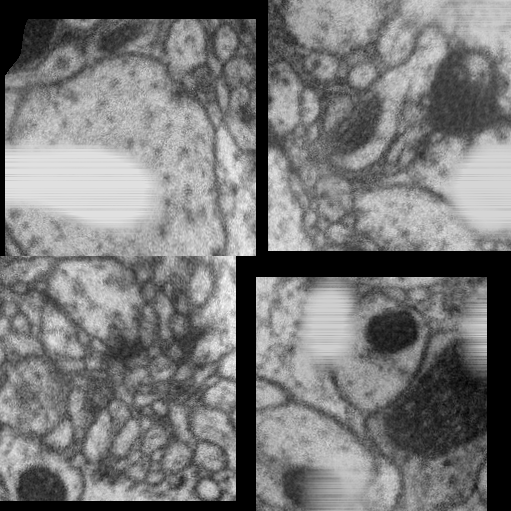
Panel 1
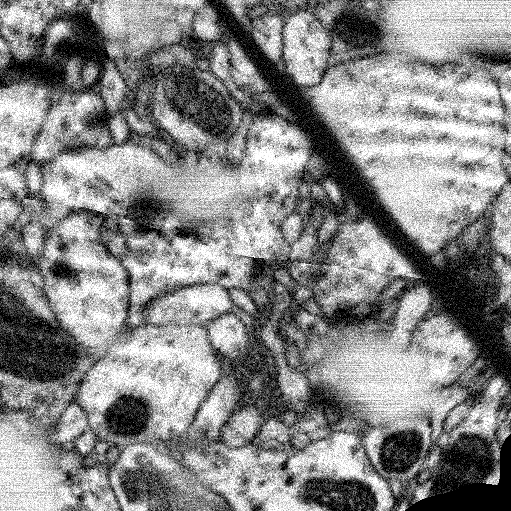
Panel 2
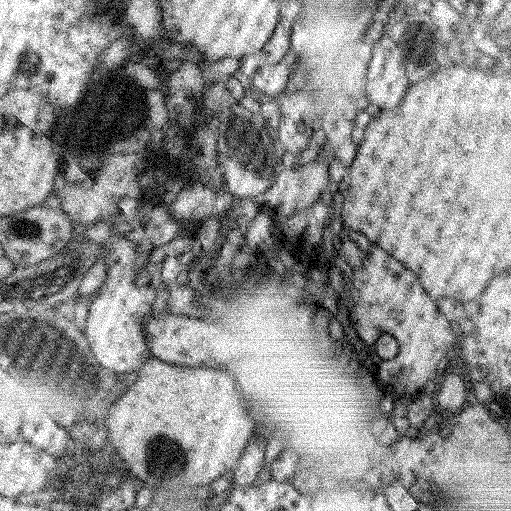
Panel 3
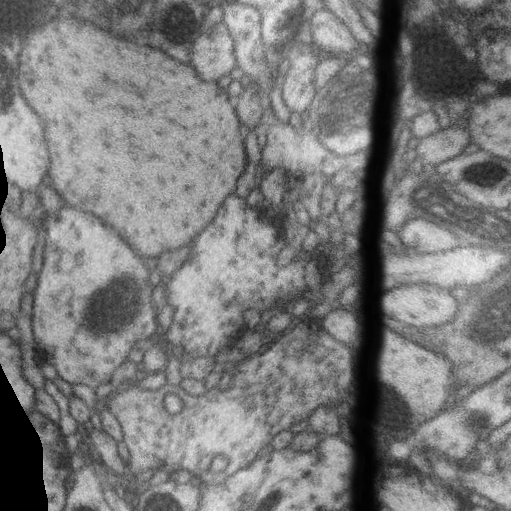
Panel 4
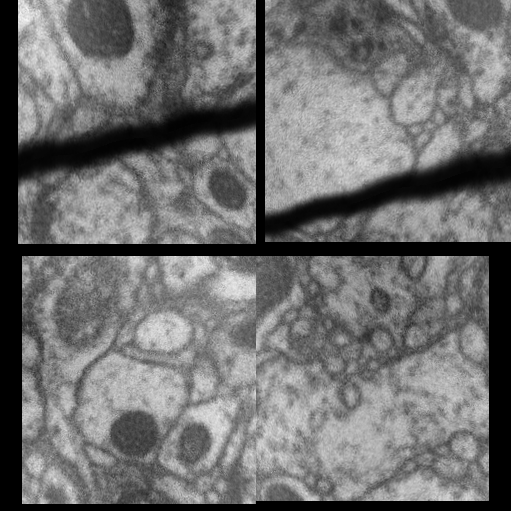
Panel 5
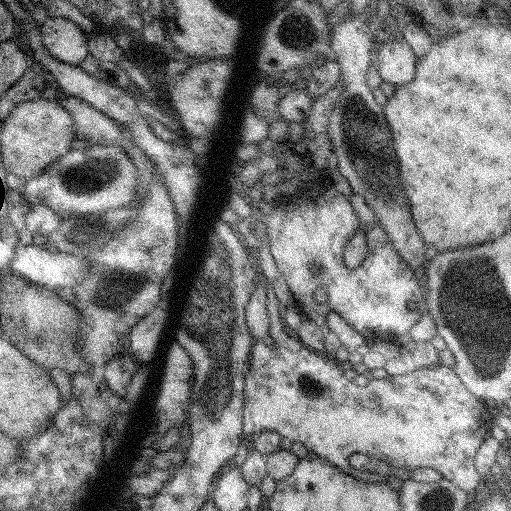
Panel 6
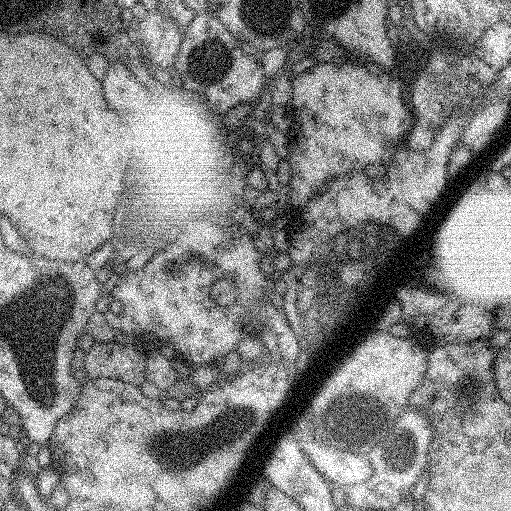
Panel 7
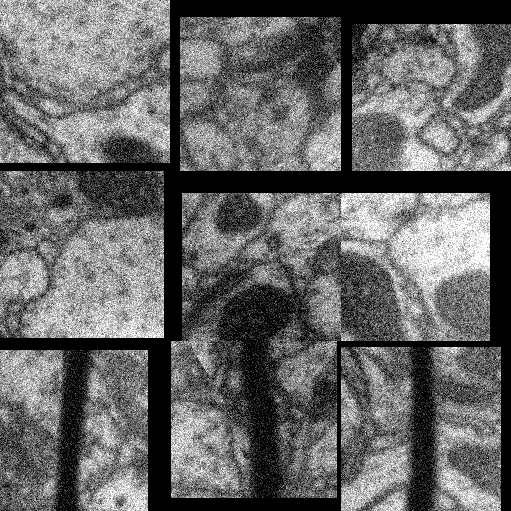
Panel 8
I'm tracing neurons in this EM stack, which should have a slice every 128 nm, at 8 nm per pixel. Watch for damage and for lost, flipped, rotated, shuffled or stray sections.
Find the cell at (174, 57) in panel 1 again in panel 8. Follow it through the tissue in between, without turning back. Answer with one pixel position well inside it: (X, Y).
(23, 278)

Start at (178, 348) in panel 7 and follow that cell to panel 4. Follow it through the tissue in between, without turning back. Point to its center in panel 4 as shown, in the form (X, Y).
(233, 265)

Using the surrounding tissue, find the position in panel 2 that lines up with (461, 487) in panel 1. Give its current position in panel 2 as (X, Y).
(10, 405)

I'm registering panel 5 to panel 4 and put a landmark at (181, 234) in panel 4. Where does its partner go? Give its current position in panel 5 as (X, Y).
(333, 227)

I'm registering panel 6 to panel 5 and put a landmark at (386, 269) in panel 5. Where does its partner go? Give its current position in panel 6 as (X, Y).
(345, 282)

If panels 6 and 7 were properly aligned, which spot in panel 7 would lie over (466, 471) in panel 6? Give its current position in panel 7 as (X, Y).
(74, 503)

